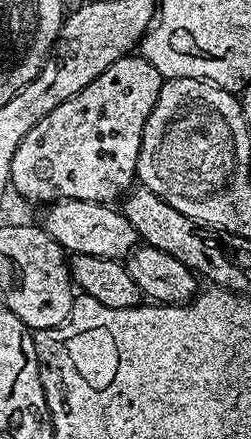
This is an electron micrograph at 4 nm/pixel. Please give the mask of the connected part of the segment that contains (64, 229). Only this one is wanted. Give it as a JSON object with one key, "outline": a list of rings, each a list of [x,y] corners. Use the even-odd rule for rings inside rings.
{"outline":[[[60,199],[50,204],[46,211],[47,216],[41,220],[41,226],[67,253],[122,260],[130,255],[131,250],[140,242],[139,235],[133,225],[129,225],[122,210],[106,203]]]}

